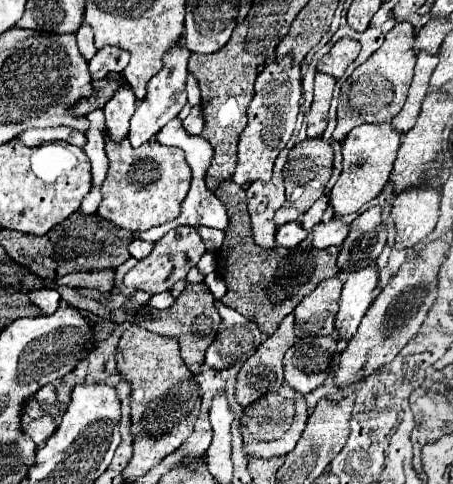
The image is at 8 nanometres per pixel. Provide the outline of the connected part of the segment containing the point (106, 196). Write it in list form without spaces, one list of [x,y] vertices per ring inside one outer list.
[[[105,132],[105,150],[109,156],[109,172],[101,186],[103,202],[97,210],[101,218],[129,232],[139,232],[179,216],[191,182],[191,170],[185,164],[181,148],[167,148],[153,140],[141,148],[133,148],[127,138],[123,138],[123,142],[111,142]]]

